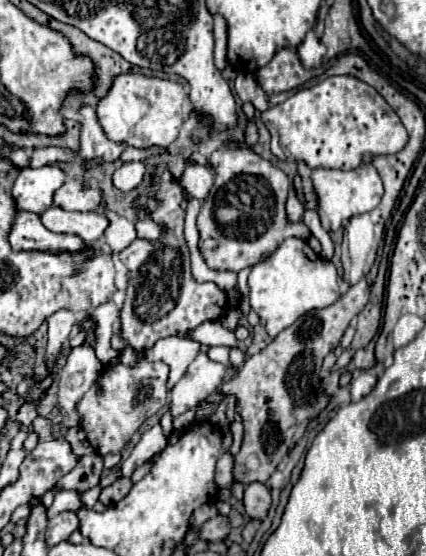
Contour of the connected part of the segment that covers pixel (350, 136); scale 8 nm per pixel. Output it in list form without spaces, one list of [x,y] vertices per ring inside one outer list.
[[[329,76],[311,88],[303,88],[279,106],[263,112],[261,120],[271,135],[271,154],[283,162],[305,162],[309,168],[353,170],[359,168],[367,156],[397,154],[409,142],[409,134],[393,108],[375,88],[355,76]]]

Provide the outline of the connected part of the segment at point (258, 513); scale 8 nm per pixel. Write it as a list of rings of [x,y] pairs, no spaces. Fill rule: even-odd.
[[[251,482],[245,486],[245,496],[243,496],[243,506],[245,512],[251,518],[263,520],[267,516],[267,510],[271,506],[271,494],[269,488],[261,482]]]

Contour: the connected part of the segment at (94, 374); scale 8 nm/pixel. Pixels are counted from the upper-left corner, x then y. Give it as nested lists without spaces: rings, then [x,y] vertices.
[[[85,318],[79,322],[79,328],[87,332],[87,340],[85,344],[69,350],[67,362],[63,370],[59,372],[59,410],[74,410],[71,413],[63,411],[64,419],[61,424],[67,427],[79,425],[77,402],[103,374],[103,364],[97,360],[95,350],[93,350],[95,322],[91,318]]]

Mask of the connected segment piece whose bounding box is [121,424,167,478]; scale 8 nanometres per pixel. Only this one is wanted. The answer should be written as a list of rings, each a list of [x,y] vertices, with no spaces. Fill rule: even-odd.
[[[159,424],[147,430],[139,440],[139,444],[129,452],[127,460],[121,464],[121,478],[129,478],[137,466],[145,464],[153,454],[163,452],[165,446],[167,446],[167,436],[163,434]]]

